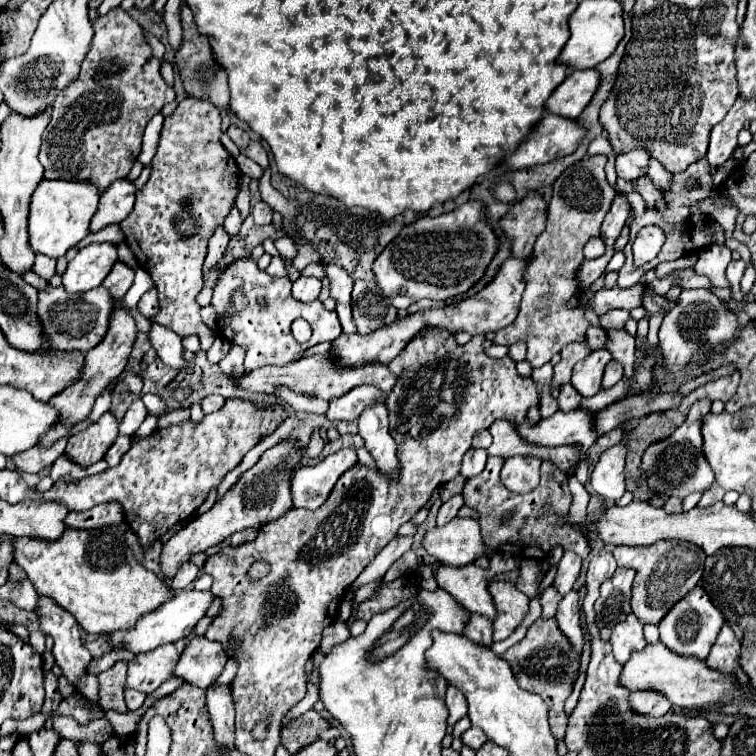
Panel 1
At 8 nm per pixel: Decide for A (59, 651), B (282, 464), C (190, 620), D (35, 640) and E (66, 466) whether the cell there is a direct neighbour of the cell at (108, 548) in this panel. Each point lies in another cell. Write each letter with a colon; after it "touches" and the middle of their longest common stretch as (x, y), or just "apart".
A: touches (63, 608)
B: touches (164, 580)
C: touches (141, 615)
D: apart
E: apart

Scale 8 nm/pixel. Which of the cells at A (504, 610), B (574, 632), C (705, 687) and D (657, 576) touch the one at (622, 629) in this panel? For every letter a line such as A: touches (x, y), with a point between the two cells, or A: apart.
A: apart
B: apart
C: touches (634, 651)
D: touches (637, 618)

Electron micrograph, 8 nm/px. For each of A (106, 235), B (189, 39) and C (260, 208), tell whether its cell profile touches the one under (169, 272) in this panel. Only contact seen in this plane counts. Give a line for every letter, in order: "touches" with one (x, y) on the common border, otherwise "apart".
A: touches (123, 233)
B: touches (206, 99)
C: apart

